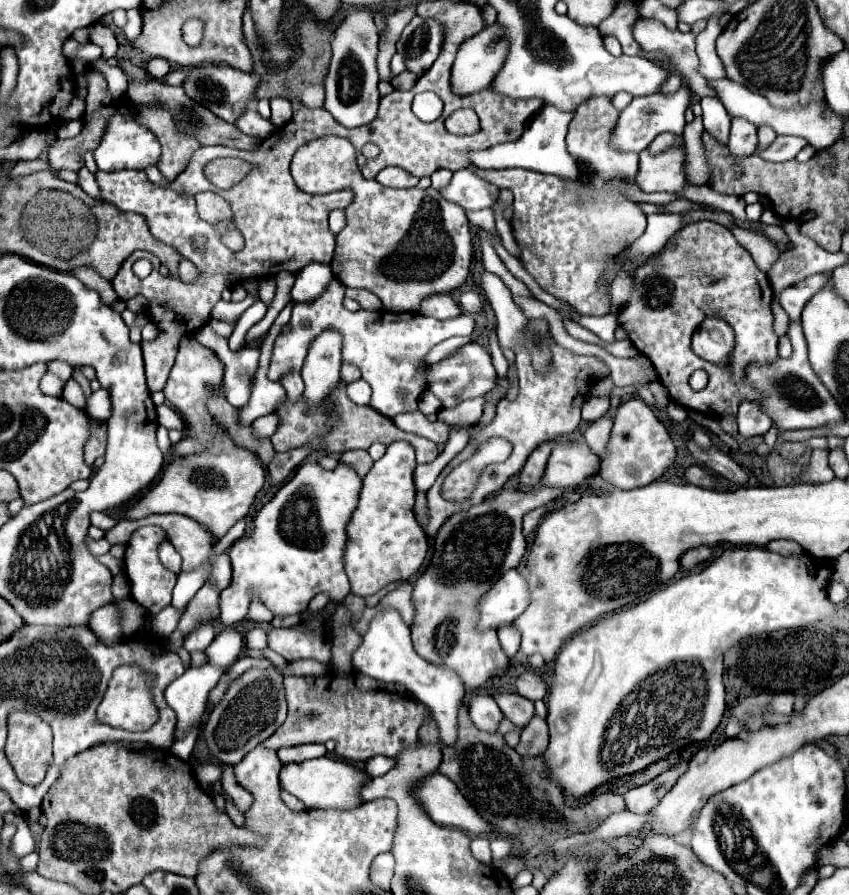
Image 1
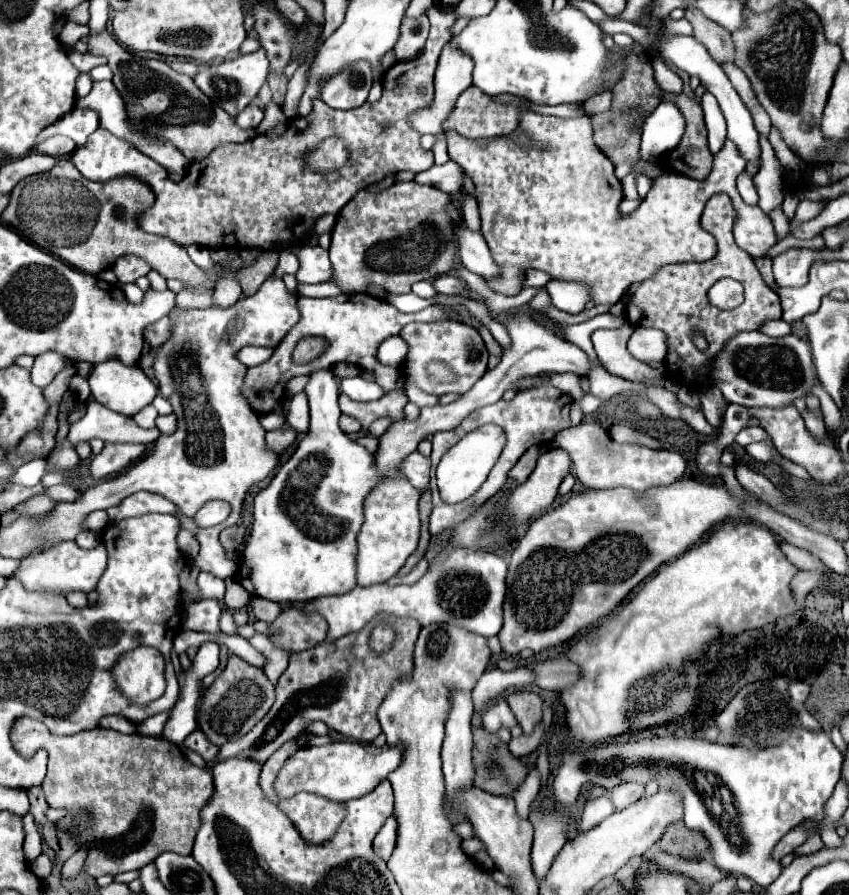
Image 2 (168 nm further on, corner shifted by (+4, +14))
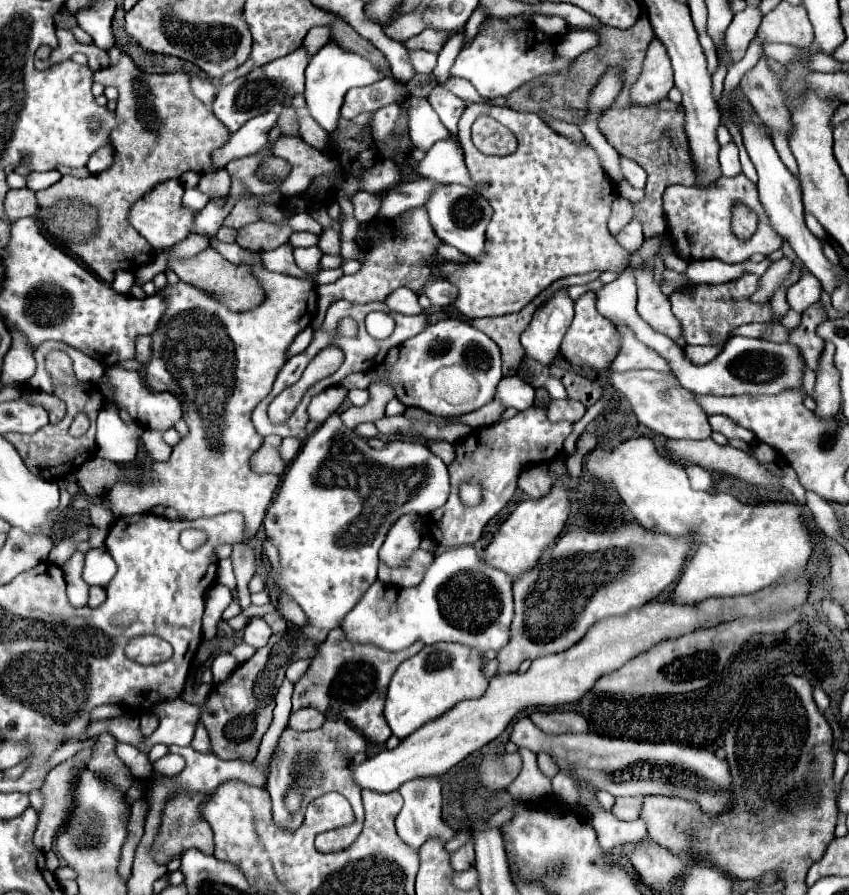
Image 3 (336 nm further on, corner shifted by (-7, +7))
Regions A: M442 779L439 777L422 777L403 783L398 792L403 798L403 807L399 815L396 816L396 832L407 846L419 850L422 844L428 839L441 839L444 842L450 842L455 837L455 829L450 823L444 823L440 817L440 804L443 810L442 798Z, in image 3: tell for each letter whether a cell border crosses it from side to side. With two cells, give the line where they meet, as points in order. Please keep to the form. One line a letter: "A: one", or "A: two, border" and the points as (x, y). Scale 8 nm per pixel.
A: one

